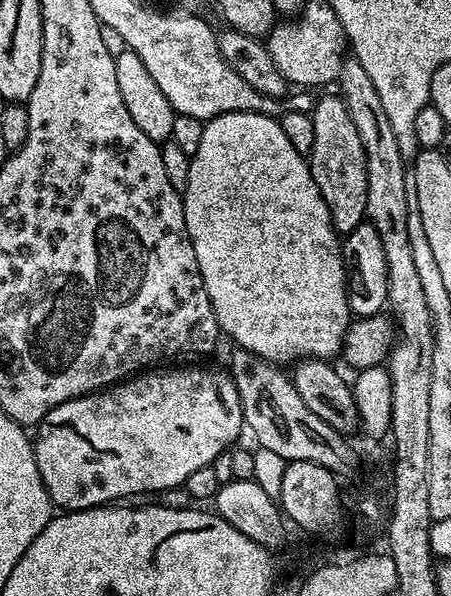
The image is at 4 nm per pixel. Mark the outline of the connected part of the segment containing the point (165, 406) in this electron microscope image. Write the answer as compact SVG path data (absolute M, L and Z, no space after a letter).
M163 366L158 370L143 370L120 383L112 384L110 388L90 392L87 396L78 396L69 402L61 402L61 406L53 406L53 410L49 410L49 414L45 414L45 418L39 421L37 425L39 433L34 433L33 436L37 470L41 472L41 482L45 482L45 490L56 509L76 512L82 508L107 506L112 502L122 501L119 500L122 496L135 496L138 492L162 494L169 488L186 485L189 474L193 474L193 470L201 470L205 466L211 466L219 455L226 453L236 443L234 440L238 438L239 431L244 431L245 425L241 410L241 398L237 394L237 386L233 382L230 371L218 372L215 368L171 367L175 366Z

